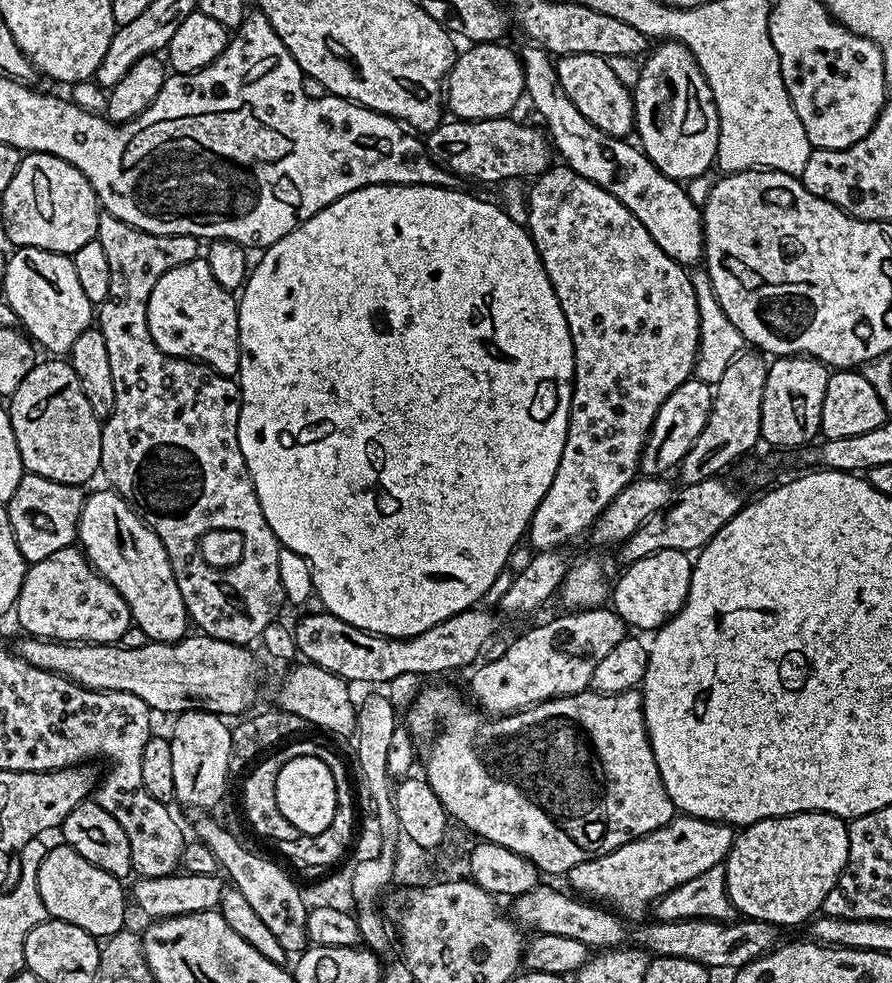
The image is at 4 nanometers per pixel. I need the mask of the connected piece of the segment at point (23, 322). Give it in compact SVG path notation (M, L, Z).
M16 248L13 253L12 257L7 257L6 274L2 278L2 284L4 284L3 303L12 307L19 327L41 349L44 347L48 351L45 353L71 353L74 342L78 342L78 334L82 334L82 330L91 328L94 324L94 305L82 291L82 285L78 282L78 273L74 271L74 262L71 255L42 250L41 248Z

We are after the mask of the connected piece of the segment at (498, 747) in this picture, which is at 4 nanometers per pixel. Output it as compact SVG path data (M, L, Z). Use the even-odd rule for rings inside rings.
M440 684L437 688L428 688L428 686L421 687L420 692L416 696L416 700L413 702L406 711L406 727L409 734L414 738L415 743L418 745L418 756L422 761L424 759L424 772L428 784L434 790L434 794L438 794L438 798L442 802L442 806L448 811L449 817L453 821L456 820L464 828L469 828L472 832L477 832L477 837L480 840L489 840L494 842L498 846L506 846L506 850L514 850L514 854L522 854L522 858L526 858L530 862L534 862L534 866L540 869L541 873L547 874L548 872L552 876L563 877L574 866L578 866L582 862L587 860L593 860L599 856L605 856L610 854L614 850L618 850L618 846L626 846L630 842L634 842L638 838L642 838L646 834L650 834L654 830L658 830L662 826L666 826L677 815L678 809L672 805L672 799L670 794L666 794L666 786L662 782L662 778L658 774L658 762L654 758L654 750L650 746L650 738L648 737L648 731L646 730L646 722L644 721L644 693L640 690L633 690L631 692L598 692L595 690L585 690L574 694L573 696L559 696L553 700L543 700L541 704L532 704L529 708L522 708L519 712L510 712L506 716L496 716L495 719L491 715L485 714L479 707L473 706L466 699L465 696L459 692L456 688L447 688L446 685Z

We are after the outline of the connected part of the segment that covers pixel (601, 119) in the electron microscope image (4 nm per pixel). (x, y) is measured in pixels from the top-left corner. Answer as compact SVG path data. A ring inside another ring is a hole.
M574 54L561 56L555 61L556 73L562 82L562 90L602 130L611 136L627 137L633 131L636 122L636 105L633 93L620 81L620 76L611 68L609 61L603 56L594 54Z

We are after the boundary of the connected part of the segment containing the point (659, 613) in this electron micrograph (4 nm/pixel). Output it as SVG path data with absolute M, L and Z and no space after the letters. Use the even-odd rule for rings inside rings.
M658 550L646 558L638 558L638 562L623 569L620 581L611 589L611 607L624 619L629 629L661 628L686 602L692 577L692 561L693 557L689 553L678 550Z

